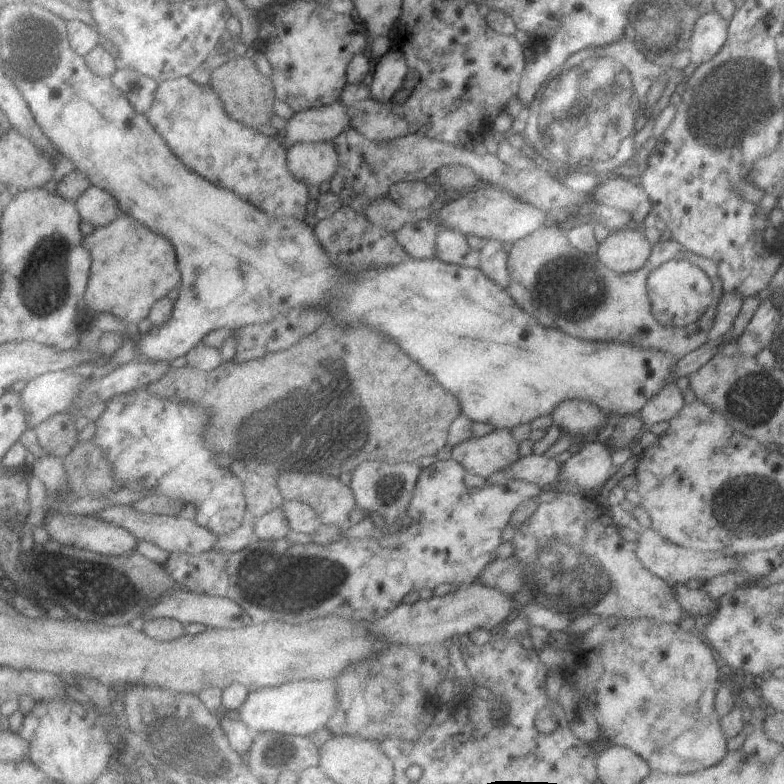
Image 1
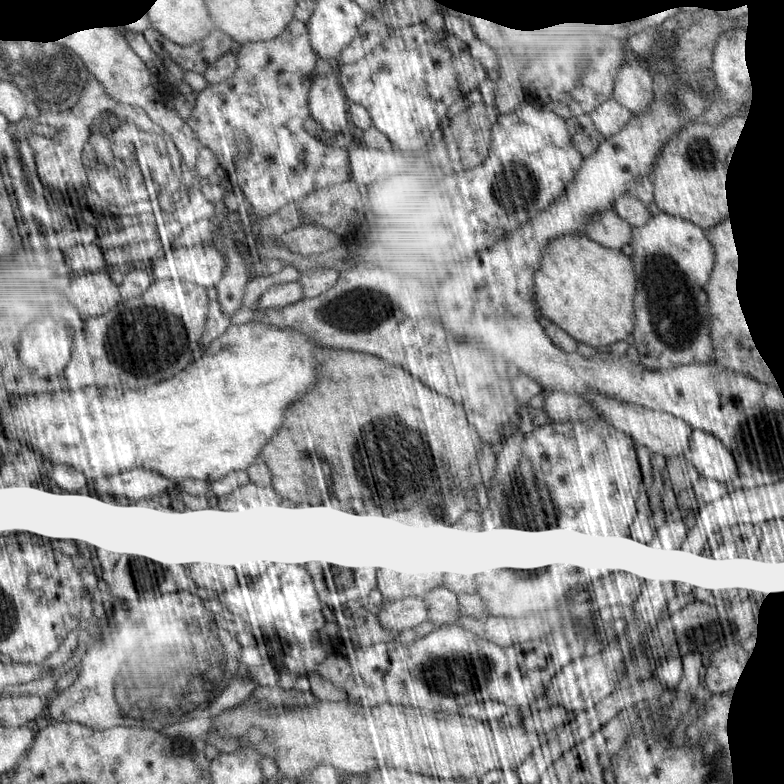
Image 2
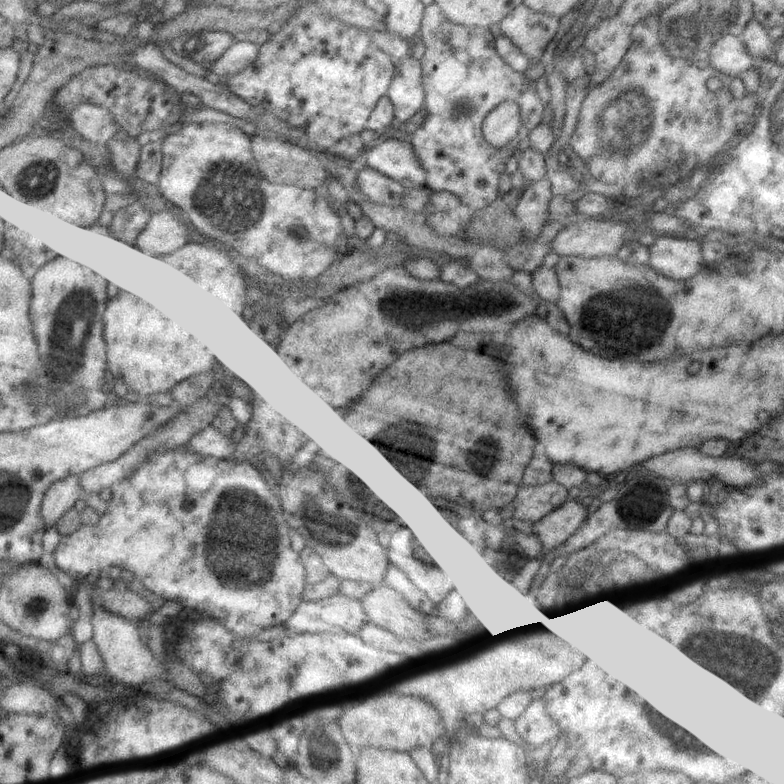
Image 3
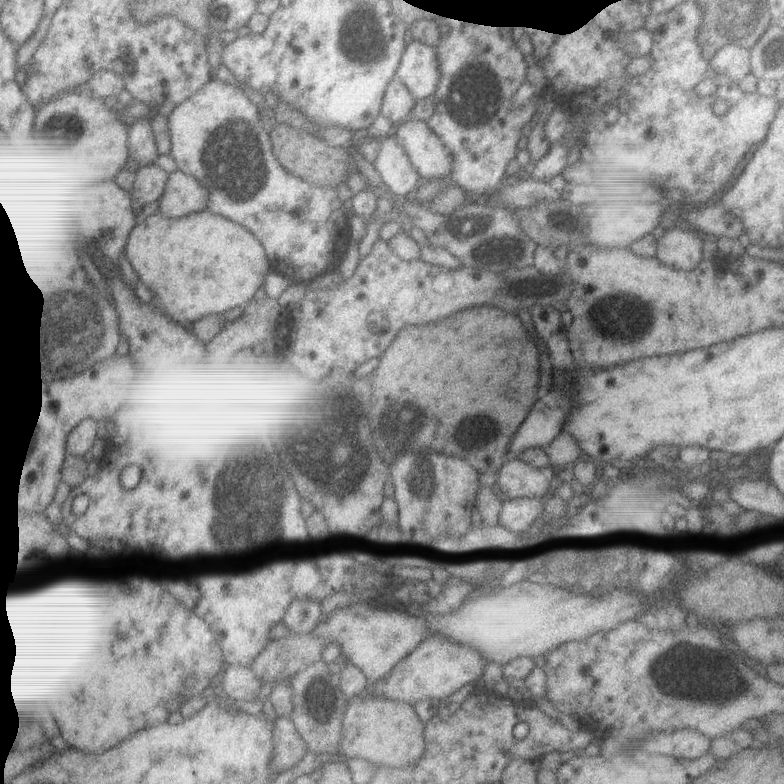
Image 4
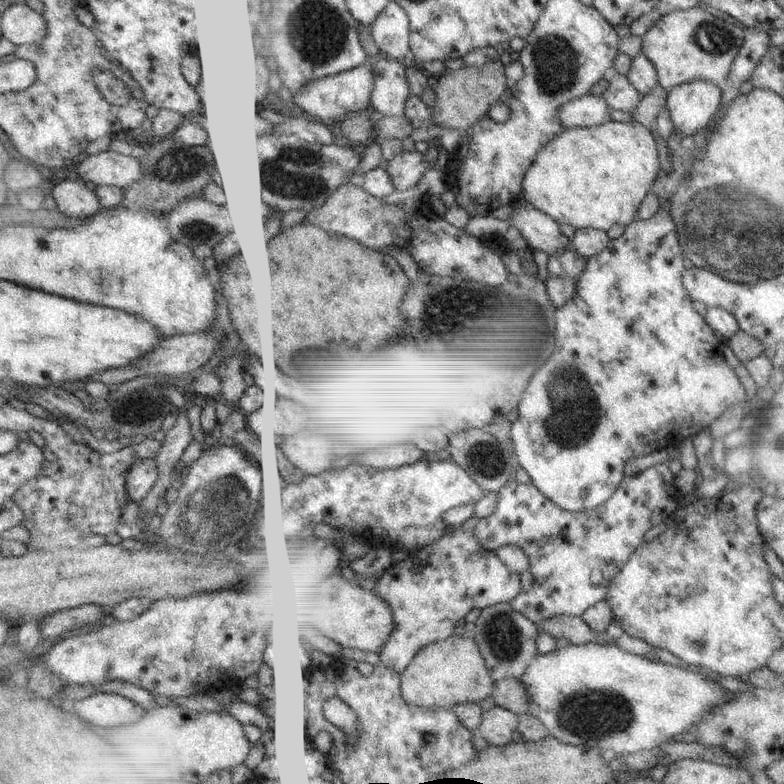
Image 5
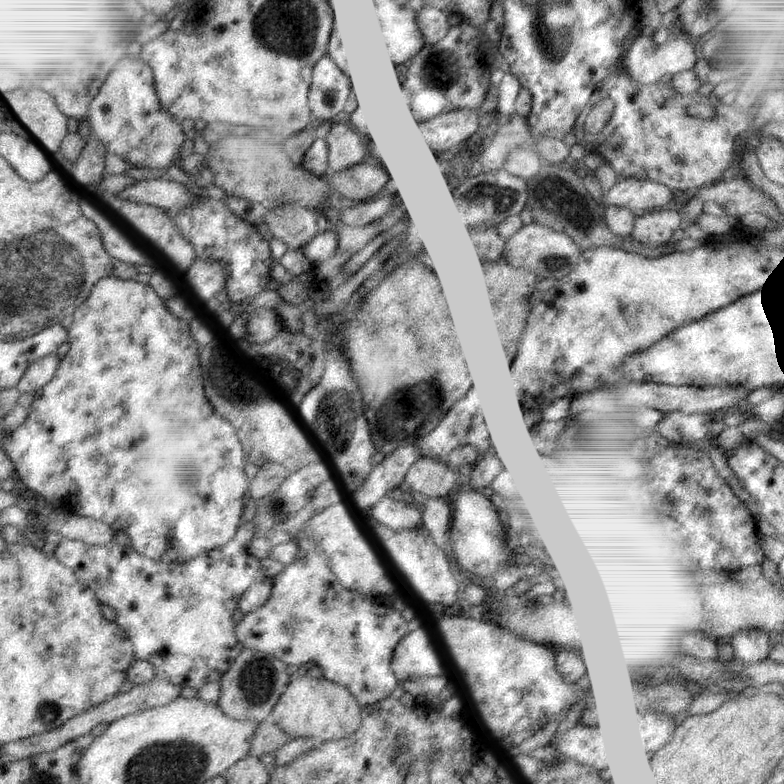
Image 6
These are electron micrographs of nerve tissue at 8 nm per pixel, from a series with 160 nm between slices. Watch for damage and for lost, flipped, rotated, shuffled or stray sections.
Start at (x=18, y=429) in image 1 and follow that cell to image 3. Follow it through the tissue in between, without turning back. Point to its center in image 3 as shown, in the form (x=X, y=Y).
(x=60, y=500)

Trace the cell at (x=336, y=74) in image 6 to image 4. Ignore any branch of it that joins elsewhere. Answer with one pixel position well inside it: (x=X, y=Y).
(x=398, y=103)

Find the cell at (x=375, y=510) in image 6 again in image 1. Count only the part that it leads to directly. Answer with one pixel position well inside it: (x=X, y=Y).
(x=535, y=469)

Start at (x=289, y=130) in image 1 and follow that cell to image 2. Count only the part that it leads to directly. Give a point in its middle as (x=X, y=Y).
(x=368, y=166)

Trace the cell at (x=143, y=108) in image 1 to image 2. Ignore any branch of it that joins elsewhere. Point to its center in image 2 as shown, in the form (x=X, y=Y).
(x=582, y=134)

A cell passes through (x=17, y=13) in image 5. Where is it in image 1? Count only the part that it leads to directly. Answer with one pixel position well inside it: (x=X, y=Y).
(x=710, y=32)

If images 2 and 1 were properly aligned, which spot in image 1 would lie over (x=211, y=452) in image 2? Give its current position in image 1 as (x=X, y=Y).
(x=514, y=402)

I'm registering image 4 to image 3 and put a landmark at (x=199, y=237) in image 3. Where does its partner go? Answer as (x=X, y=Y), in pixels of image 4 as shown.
(x=206, y=211)

